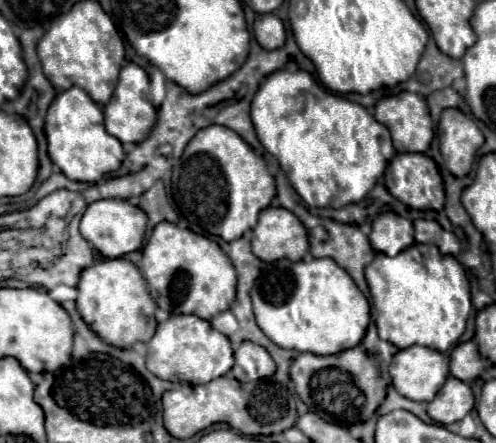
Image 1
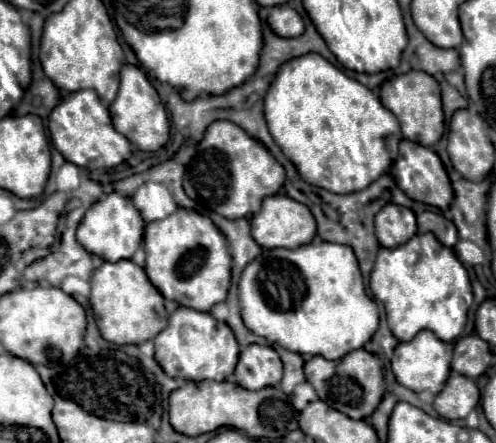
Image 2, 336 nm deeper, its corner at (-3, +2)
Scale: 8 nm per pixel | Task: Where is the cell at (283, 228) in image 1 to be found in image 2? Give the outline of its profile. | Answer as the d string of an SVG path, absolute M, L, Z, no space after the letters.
M283 193L267 197L263 201L261 211L251 219L251 237L265 249L275 249L275 247L295 249L299 245L307 245L315 237L315 231L317 231L315 217L311 215L309 207Z

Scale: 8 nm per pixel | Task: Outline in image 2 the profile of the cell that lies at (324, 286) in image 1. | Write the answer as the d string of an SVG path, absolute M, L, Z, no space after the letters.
M321 241L301 245L299 249L265 249L243 269L237 285L237 297L247 329L303 357L321 355L335 361L349 351L361 349L379 325L379 309L377 303L365 293L357 257L349 245L341 243Z

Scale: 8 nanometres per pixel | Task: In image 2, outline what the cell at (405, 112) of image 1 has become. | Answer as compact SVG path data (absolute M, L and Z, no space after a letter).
M409 71L403 75L395 75L381 85L381 103L395 113L401 123L403 137L425 147L435 145L445 133L445 117L441 109L441 89L439 83L425 71Z

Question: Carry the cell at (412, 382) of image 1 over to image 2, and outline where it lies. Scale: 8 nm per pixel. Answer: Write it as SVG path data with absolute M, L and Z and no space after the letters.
M419 331L411 341L407 343L399 343L395 347L395 353L391 357L391 369L397 377L397 381L411 389L411 391L431 391L431 393L439 393L449 377L451 371L451 351L449 347L439 341L431 331Z

